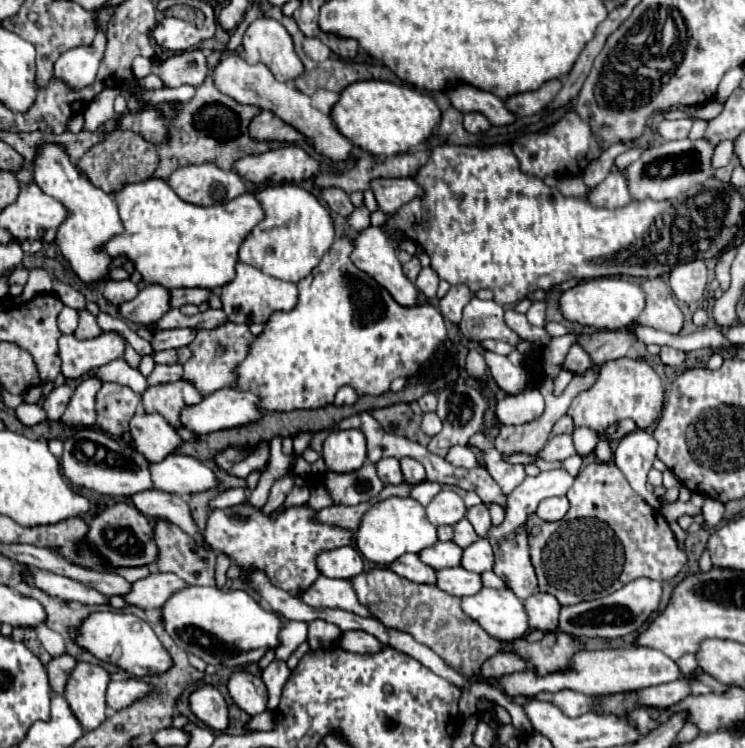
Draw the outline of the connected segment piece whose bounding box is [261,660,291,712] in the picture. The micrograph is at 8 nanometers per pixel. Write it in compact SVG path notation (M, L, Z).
M273 660L265 670L263 670L263 682L267 686L267 692L269 692L269 710L277 710L282 688L285 685L287 679L289 678L291 670L289 670L286 662L281 662L281 660Z

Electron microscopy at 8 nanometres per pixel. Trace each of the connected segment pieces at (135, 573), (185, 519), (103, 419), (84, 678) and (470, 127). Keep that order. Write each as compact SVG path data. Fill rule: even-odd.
M141 566L141 568L115 568L115 572L121 574L125 580L135 582L139 578L145 578L149 574L149 568L147 566Z
M143 490L141 494L131 494L127 500L133 506L137 506L141 514L151 518L165 518L167 522L173 522L179 528L183 528L187 534L191 534L199 544L203 544L203 536L197 530L183 496L159 490Z
M105 384L97 394L97 426L111 436L121 436L129 430L129 420L135 414L141 396L121 384Z
M79 662L65 686L65 700L83 730L95 730L107 718L105 688L109 672L101 666Z
M477 112L465 114L465 130L467 132L473 132L473 134L485 132L489 126L491 126L491 122L483 114L477 114Z

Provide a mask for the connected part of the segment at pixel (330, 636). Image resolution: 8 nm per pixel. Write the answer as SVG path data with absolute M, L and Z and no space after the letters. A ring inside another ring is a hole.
M313 620L309 622L309 630L307 630L307 642L311 646L311 650L317 650L321 646L329 646L333 644L337 638L341 636L341 630L335 624L329 624L325 620Z

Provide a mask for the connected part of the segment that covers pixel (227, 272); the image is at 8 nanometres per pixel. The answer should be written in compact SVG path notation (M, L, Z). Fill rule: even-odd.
M147 178L145 182L125 184L121 190L113 192L115 202L119 208L119 216L123 222L123 234L113 236L101 248L111 258L127 258L135 264L137 272L143 276L147 284L159 284L167 290L173 288L221 288L235 276L235 262L237 262L237 248L243 238L253 230L257 222L263 220L263 210L257 198L249 192L233 198L231 202L217 204L217 206L197 206L181 200L165 180L161 178Z

